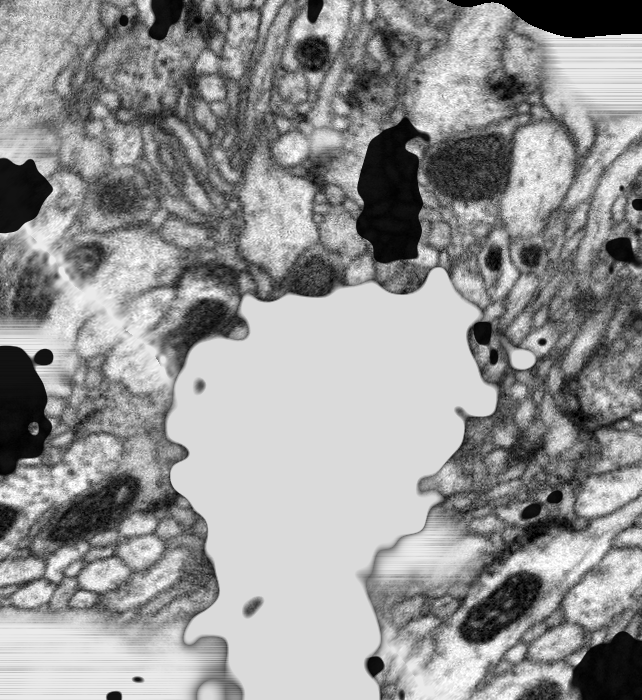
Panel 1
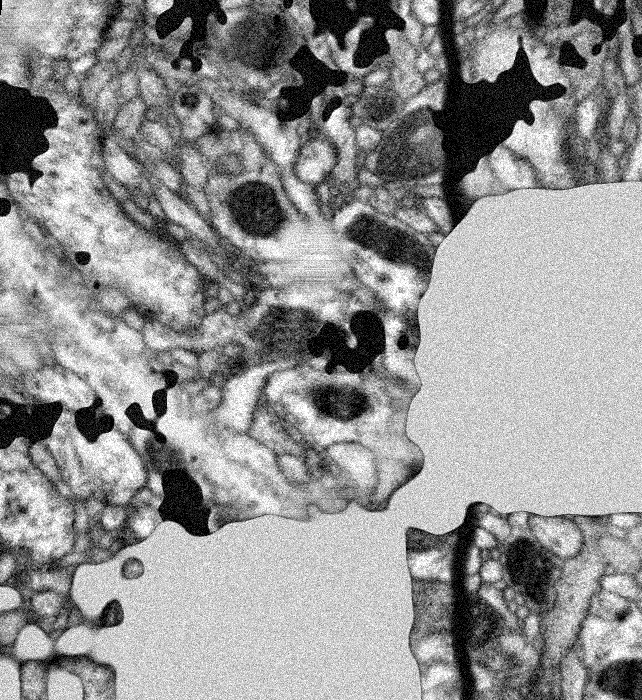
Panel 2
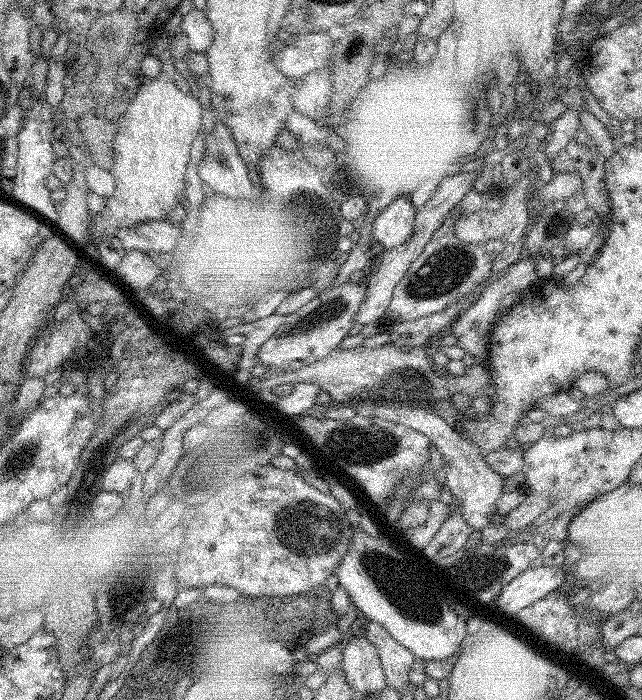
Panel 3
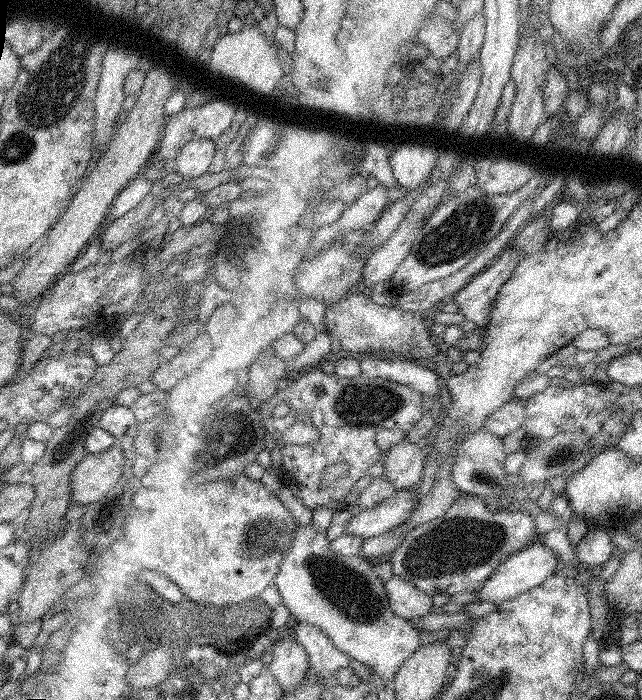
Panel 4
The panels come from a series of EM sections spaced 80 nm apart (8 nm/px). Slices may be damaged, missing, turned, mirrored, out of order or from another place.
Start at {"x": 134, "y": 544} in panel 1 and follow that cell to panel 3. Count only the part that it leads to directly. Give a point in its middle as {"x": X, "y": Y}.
{"x": 226, "y": 415}

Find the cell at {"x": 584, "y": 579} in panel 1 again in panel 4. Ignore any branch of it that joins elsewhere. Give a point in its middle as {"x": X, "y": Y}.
{"x": 610, "y": 489}

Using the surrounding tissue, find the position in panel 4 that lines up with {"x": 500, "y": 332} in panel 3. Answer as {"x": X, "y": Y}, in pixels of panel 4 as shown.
{"x": 510, "y": 293}

